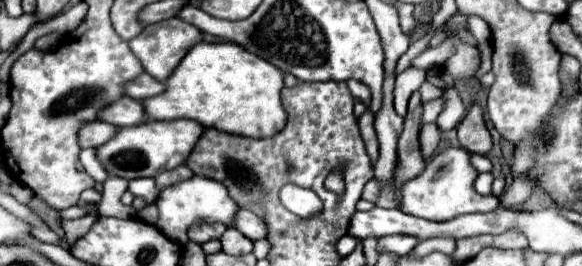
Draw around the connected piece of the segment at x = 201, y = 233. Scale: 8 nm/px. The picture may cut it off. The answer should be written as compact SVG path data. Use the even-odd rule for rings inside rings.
M214 223L214 225L194 225L188 229L188 237L190 241L202 245L210 239L220 239L222 233L226 231L226 227L222 223Z

